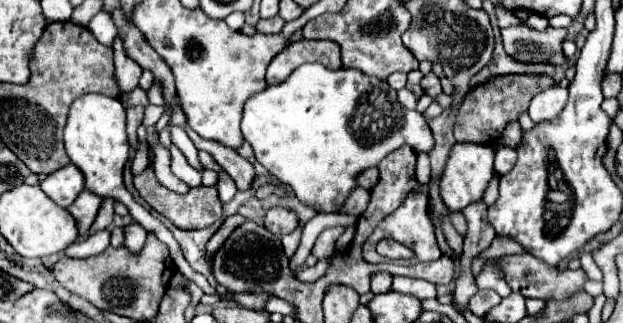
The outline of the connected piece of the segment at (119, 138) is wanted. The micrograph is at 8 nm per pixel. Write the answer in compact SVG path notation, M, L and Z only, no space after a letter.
M84 94L80 98L76 98L70 104L70 112L68 112L68 122L64 128L64 146L66 146L66 154L70 158L72 164L76 164L80 168L80 172L84 174L84 182L86 182L86 190L102 196L102 198L114 198L120 200L132 214L132 218L142 224L146 230L156 232L156 236L168 244L170 248L170 257L174 262L178 271L180 271L188 281L196 283L204 293L218 296L222 302L232 302L234 296L230 292L218 294L217 290L209 285L207 279L195 272L186 261L181 248L178 248L172 232L158 222L148 210L144 210L138 202L134 202L132 194L124 188L122 182L122 168L128 160L128 140L126 140L126 112L120 104L118 98L110 98L110 96L102 96L102 94Z

